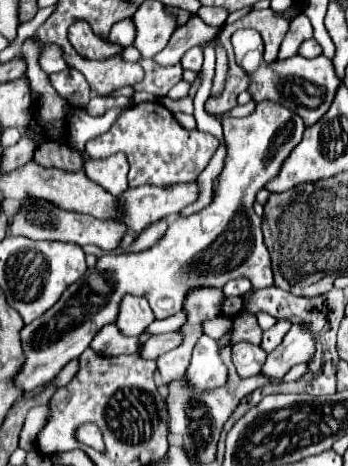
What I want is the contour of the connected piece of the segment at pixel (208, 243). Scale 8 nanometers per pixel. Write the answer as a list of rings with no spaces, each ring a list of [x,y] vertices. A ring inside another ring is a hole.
[[[260,101],[256,111],[244,119],[224,119],[222,127],[228,155],[214,201],[196,215],[172,221],[164,237],[146,251],[102,255],[92,269],[64,291],[60,303],[56,303],[52,311],[46,311],[40,319],[26,325],[22,329],[26,363],[20,377],[16,377],[18,387],[32,391],[54,379],[68,361],[82,355],[104,325],[116,323],[124,295],[148,299],[156,319],[166,319],[182,311],[188,291],[194,291],[196,287],[222,289],[228,281],[238,277],[250,279],[254,289],[274,285],[270,255],[262,241],[260,217],[254,213],[252,205],[256,193],[278,175],[284,159],[302,141],[306,127],[298,115],[272,101]],[[242,251],[254,253],[248,253],[242,259]]]

